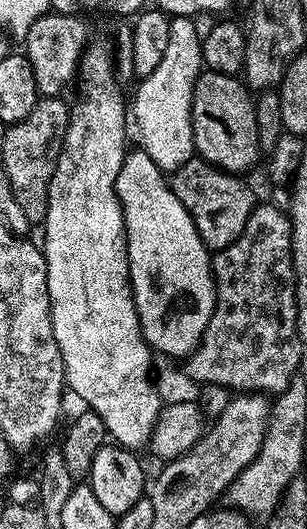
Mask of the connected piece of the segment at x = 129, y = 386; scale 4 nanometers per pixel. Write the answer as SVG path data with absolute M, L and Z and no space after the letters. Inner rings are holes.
M90 41L85 47L85 53L81 55L79 67L79 83L81 82L81 99L73 102L69 112L69 125L66 128L65 139L55 164L55 172L51 178L49 200L46 204L46 216L43 221L45 228L45 247L43 253L47 264L47 288L49 289L49 307L51 308L51 324L55 332L55 340L59 344L59 352L63 356L65 365L65 381L70 391L74 390L86 403L88 409L94 410L99 420L105 425L105 433L116 445L126 448L148 447L149 438L153 435L153 429L157 423L157 417L161 415L163 403L154 386L154 355L151 347L141 334L141 321L137 315L137 305L133 299L133 285L129 283L129 257L127 256L127 240L125 239L125 217L121 215L121 204L117 201L117 177L119 168L123 168L123 160L127 153L125 146L125 114L127 118L127 98L121 95L122 83L115 69L115 54L105 42Z

